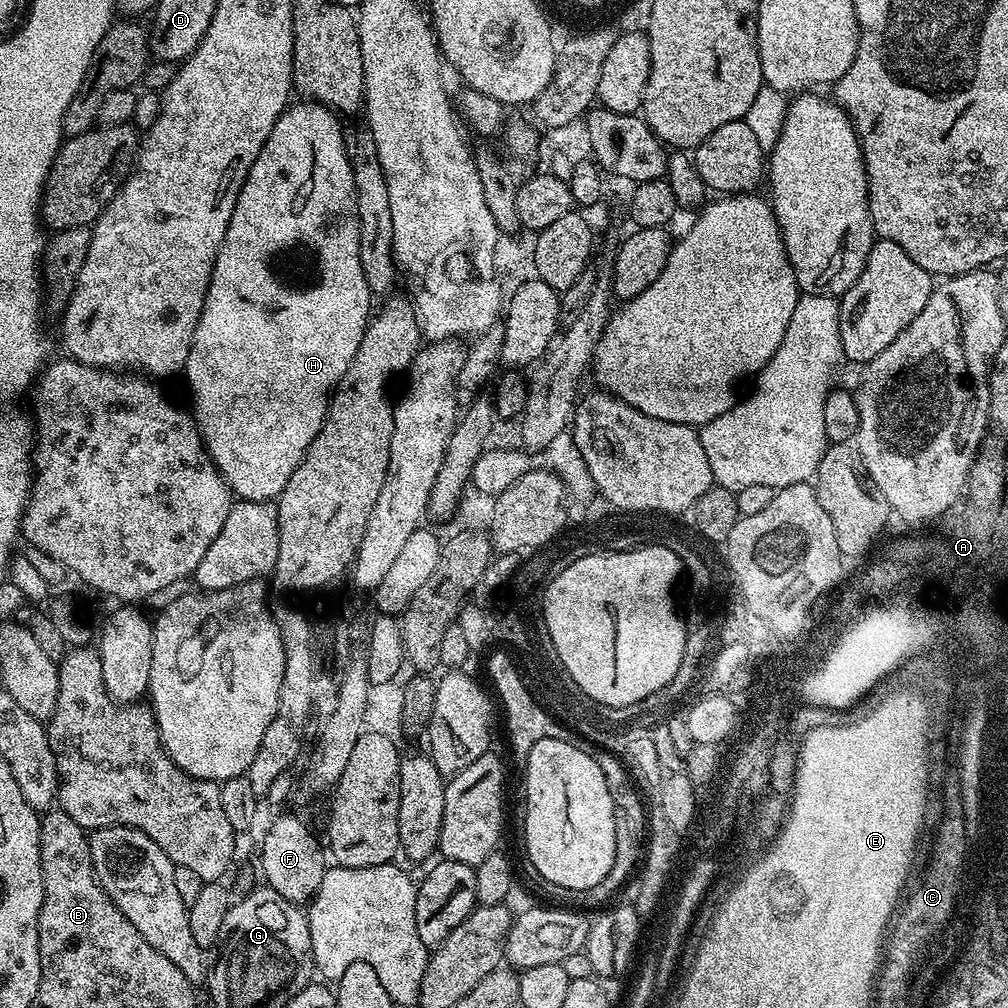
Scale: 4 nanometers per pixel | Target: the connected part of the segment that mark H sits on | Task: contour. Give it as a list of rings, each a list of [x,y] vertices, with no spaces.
[[[293,103],[285,108],[284,113],[276,119],[274,130],[270,130],[270,138],[266,138],[258,158],[254,158],[254,166],[250,166],[246,174],[246,182],[238,194],[234,214],[230,214],[230,226],[226,226],[226,238],[222,238],[222,246],[216,255],[204,309],[198,318],[190,354],[186,358],[182,373],[183,379],[188,379],[188,392],[192,395],[190,412],[196,421],[196,427],[200,429],[200,437],[204,440],[208,457],[215,462],[222,478],[232,489],[233,497],[242,500],[275,501],[286,482],[290,482],[290,474],[298,470],[308,447],[322,430],[328,413],[328,401],[336,385],[346,374],[354,354],[358,354],[358,346],[362,342],[370,313],[373,311],[374,297],[366,286],[366,274],[362,274],[362,258],[358,258],[360,219],[356,209],[352,161],[346,148],[344,152],[341,117],[324,104],[300,103],[304,104]]]

